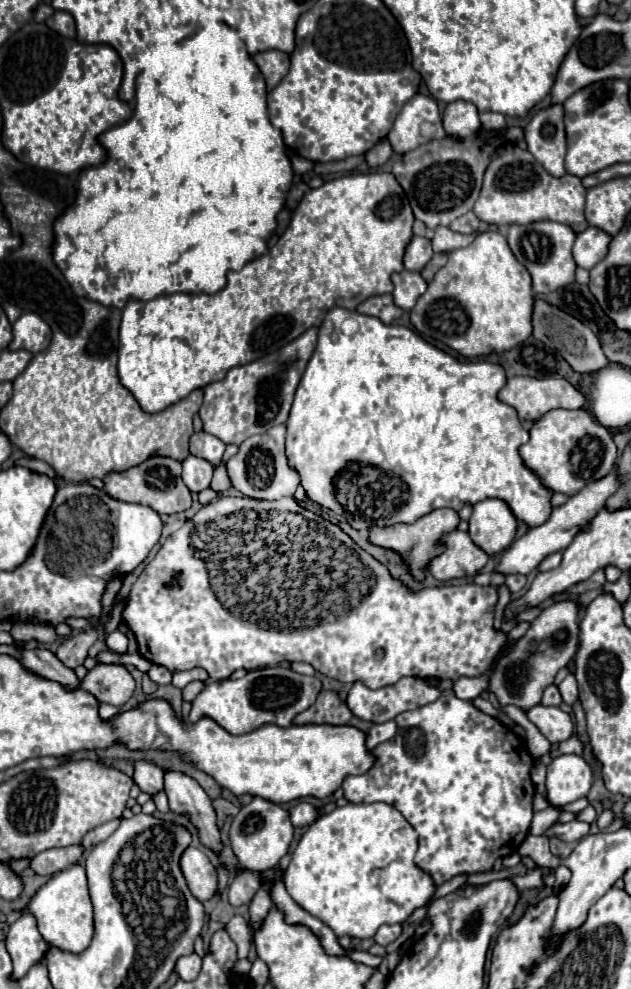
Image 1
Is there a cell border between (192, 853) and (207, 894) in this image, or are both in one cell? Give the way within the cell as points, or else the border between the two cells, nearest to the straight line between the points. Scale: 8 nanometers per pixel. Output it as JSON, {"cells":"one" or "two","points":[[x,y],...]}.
{"cells":"one","points":[[204,876]]}

